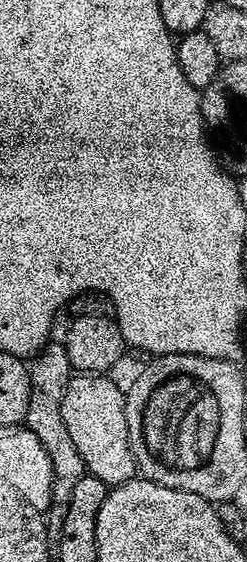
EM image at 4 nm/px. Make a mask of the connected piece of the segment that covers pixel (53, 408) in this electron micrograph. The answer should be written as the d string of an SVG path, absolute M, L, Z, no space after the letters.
M47 342L46 346L29 360L30 372L30 408L24 420L25 430L31 431L44 445L44 453L48 453L48 461L54 470L54 484L50 490L50 510L46 517L46 536L52 545L60 541L60 533L64 529L64 517L68 517L68 501L72 501L72 489L76 489L80 477L87 475L84 457L80 457L76 444L64 425L64 417L60 413L60 405L64 401L64 389L68 389L72 378L72 368L68 361L68 353L61 342Z

